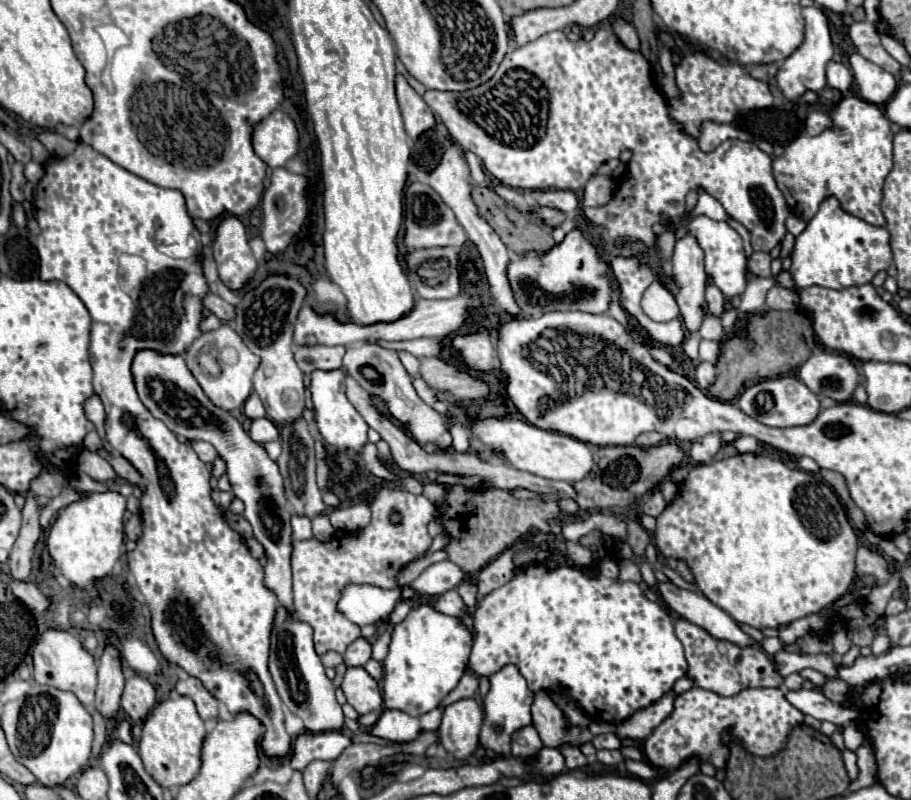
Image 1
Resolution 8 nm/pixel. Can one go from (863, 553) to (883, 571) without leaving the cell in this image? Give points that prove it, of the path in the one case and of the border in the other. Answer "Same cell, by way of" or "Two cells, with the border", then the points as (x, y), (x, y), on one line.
Same cell, by way of (873, 562)

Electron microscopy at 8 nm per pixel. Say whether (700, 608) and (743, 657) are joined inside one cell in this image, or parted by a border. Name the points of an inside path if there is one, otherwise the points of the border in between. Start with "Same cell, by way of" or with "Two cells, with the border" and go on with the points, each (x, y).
Two cells, with the border (683, 618), (705, 630), (715, 640), (730, 642), (730, 645), (740, 646), (741, 648), (748, 648), (749, 646), (756, 645), (756, 643)

